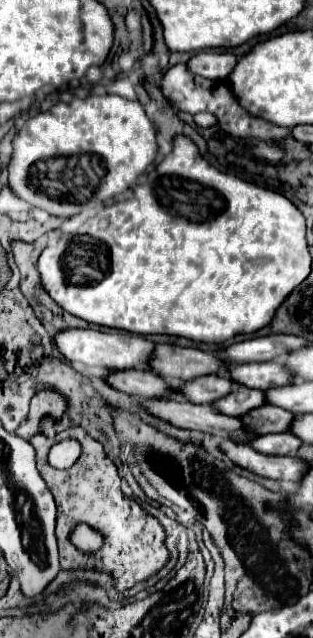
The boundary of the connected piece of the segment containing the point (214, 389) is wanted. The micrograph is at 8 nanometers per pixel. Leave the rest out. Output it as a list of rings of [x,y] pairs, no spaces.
[[[203,376],[193,384],[179,384],[179,394],[189,396],[195,404],[215,404],[233,392],[233,384],[229,376]]]

